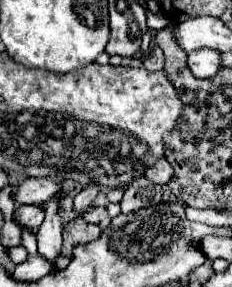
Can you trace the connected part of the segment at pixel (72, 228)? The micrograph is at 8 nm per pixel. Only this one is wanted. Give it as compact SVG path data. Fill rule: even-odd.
M83 217L73 219L65 229L63 229L63 249L61 249L61 257L57 259L57 267L63 269L67 267L67 263L71 261L71 251L77 245L85 245L95 241L101 235L101 229L97 225L87 223Z

